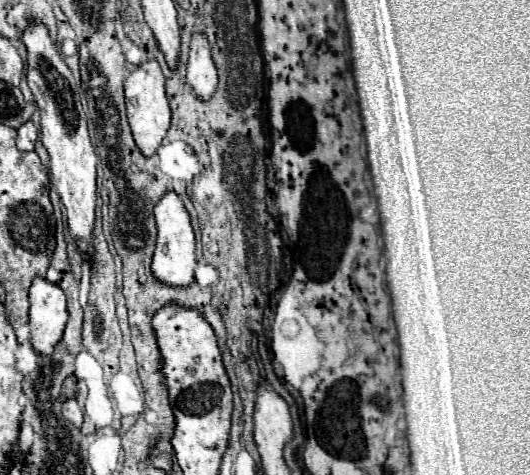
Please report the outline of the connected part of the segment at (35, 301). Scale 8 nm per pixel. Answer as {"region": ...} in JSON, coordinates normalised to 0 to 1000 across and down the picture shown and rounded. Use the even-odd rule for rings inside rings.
{"region":[[[70,583],[55,604],[55,638],[58,726],[70,743],[96,747],[130,672],[123,617],[104,596]]]}

